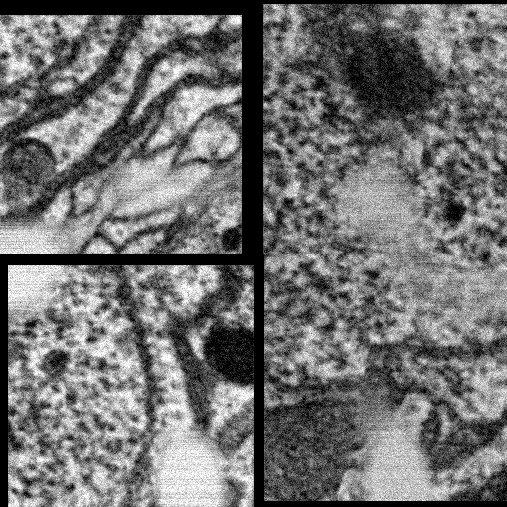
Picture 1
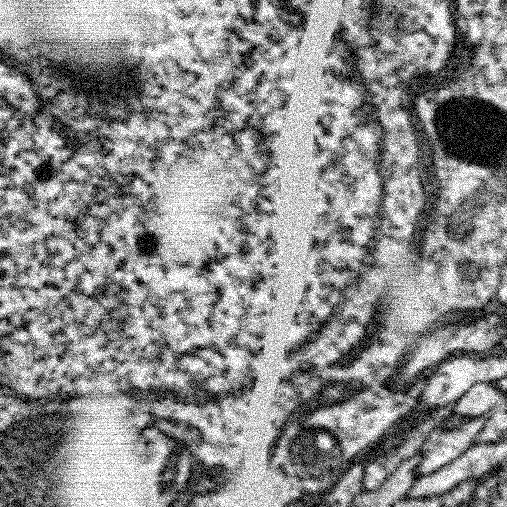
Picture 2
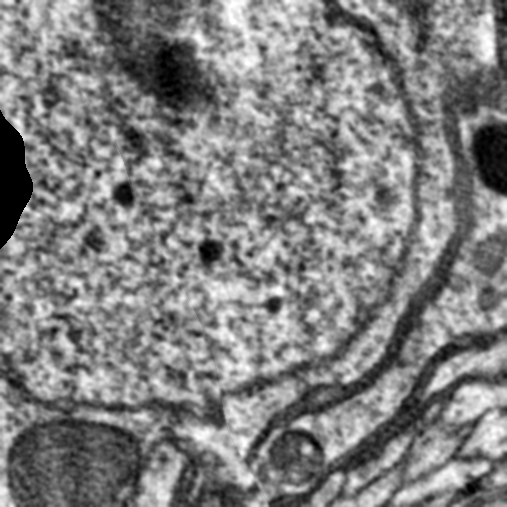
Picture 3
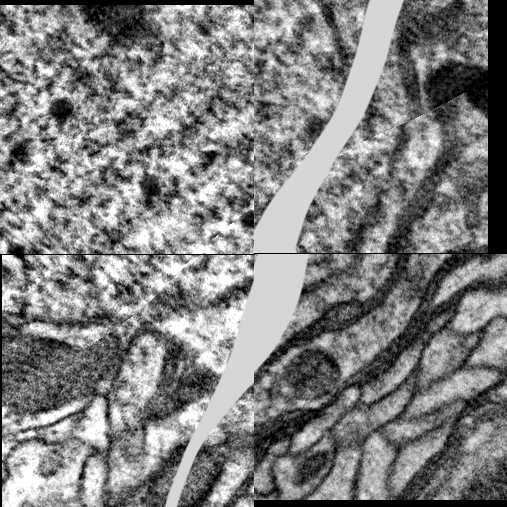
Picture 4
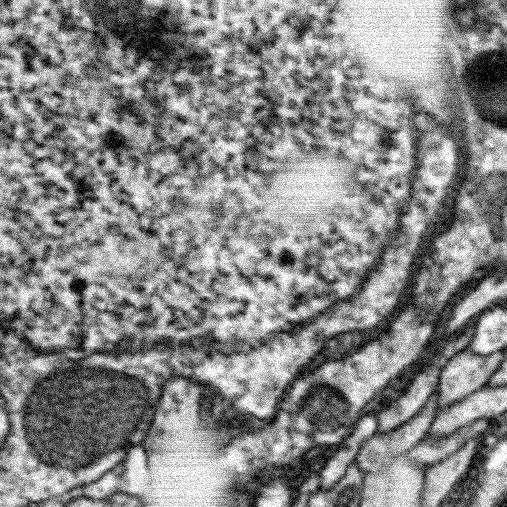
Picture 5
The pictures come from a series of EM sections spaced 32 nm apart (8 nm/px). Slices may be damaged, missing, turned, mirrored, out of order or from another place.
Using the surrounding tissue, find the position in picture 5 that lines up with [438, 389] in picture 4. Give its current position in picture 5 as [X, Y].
[458, 413]

